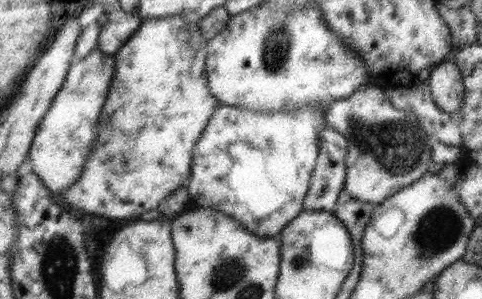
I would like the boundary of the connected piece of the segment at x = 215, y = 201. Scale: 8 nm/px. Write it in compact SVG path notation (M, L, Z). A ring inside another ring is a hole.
M319 101L319 103L313 103L313 105L301 105L301 107L293 107L293 109L281 109L280 111L250 111L245 107L233 107L232 105L224 105L219 103L216 108L214 115L210 118L206 129L202 132L200 139L196 142L195 148L193 149L193 160L191 165L191 172L185 181L184 186L188 190L190 204L196 206L202 206L202 208L209 208L221 212L224 215L238 221L248 232L254 233L254 235L260 238L276 238L279 237L279 233L282 229L293 221L300 212L303 211L303 201L306 197L308 188L310 187L310 178L312 177L312 170L315 168L317 157L319 154L319 131L326 127L326 125L320 124L322 118L318 120L316 113L323 113L329 106L329 101ZM230 147L236 147L236 153L228 153Z

